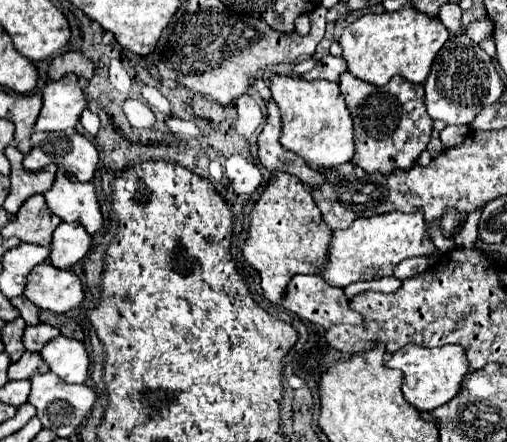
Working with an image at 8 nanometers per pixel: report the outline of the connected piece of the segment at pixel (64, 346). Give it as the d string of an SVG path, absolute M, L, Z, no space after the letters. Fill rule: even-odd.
M57 336L41 352L51 372L71 384L85 384L89 378L89 350L83 342Z

